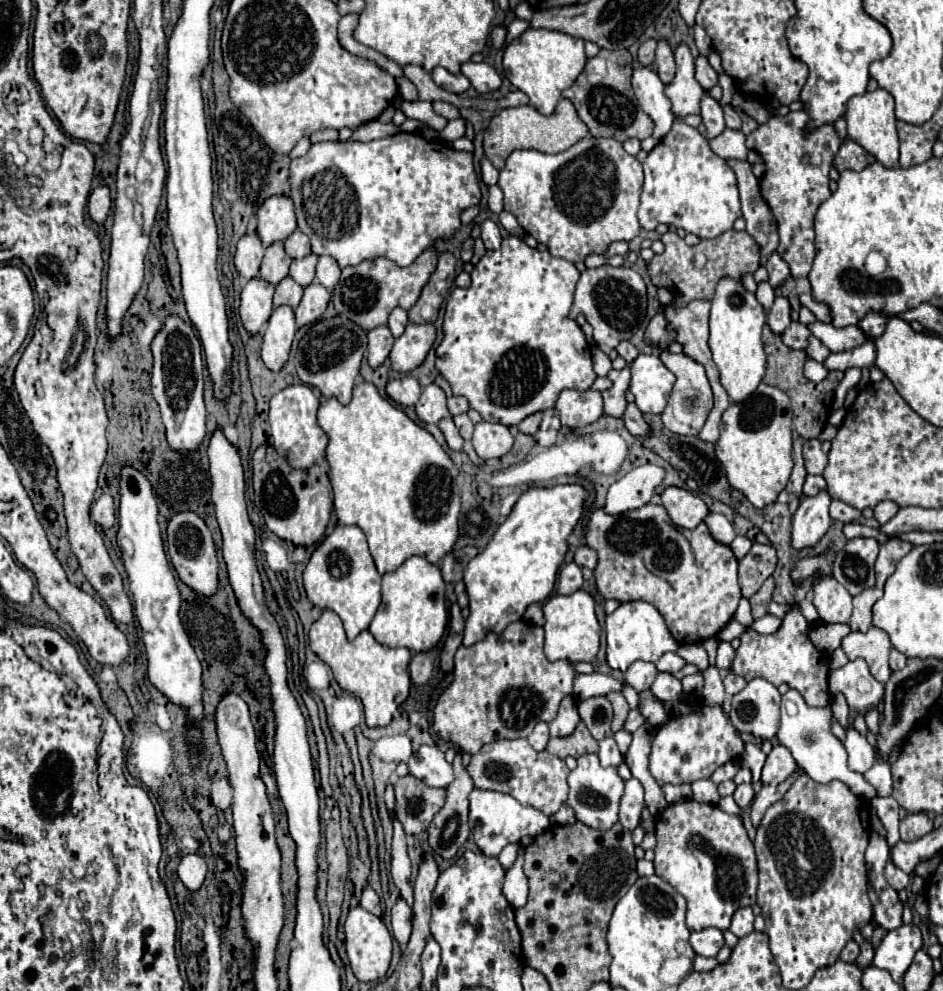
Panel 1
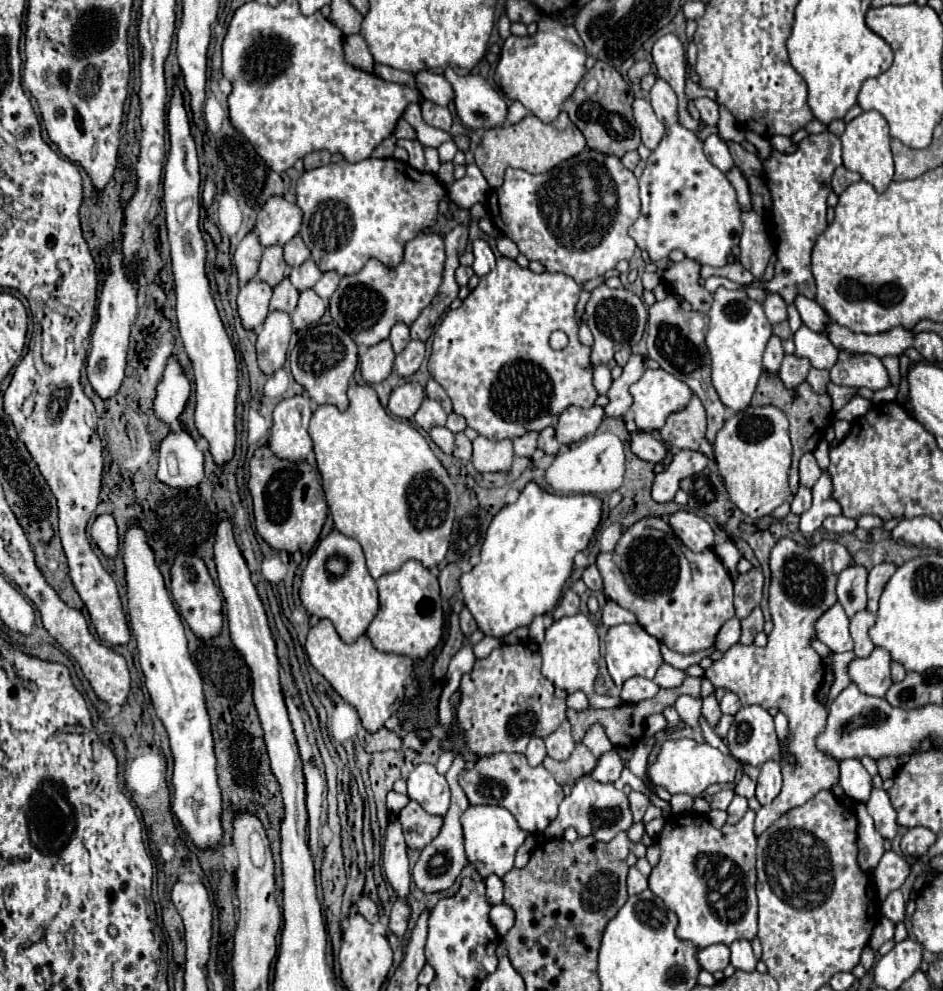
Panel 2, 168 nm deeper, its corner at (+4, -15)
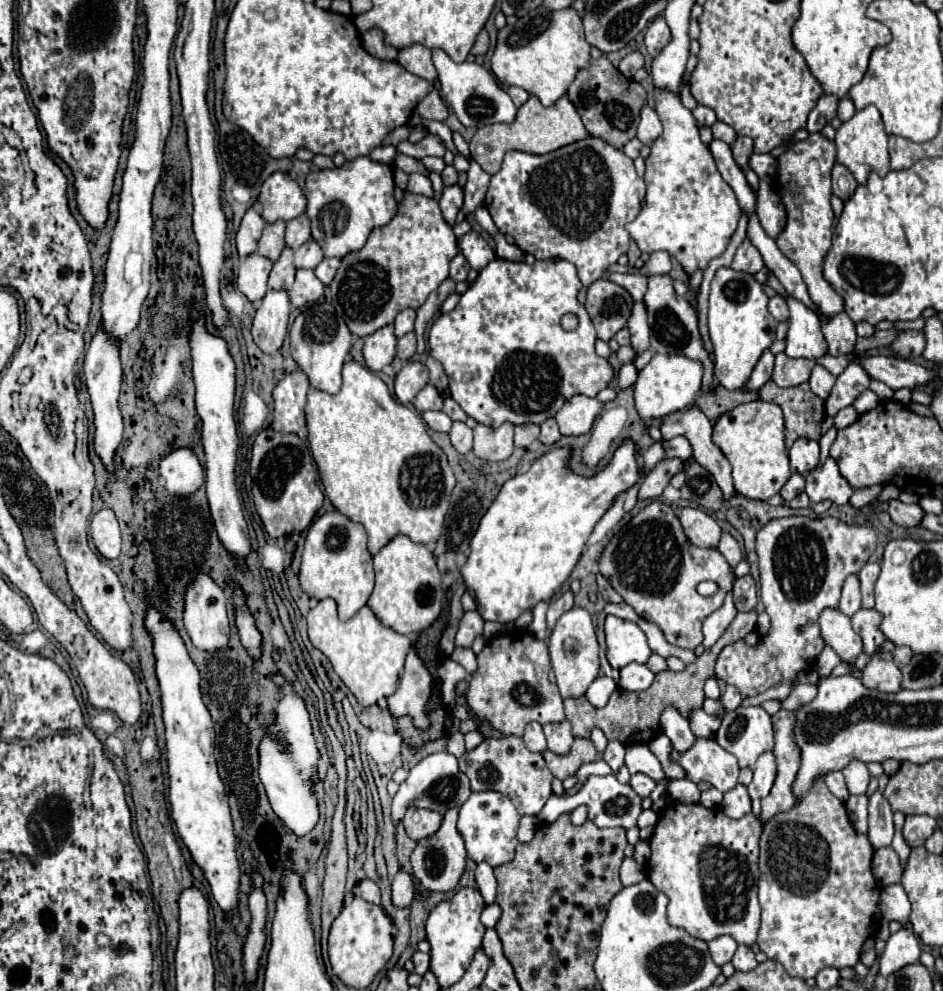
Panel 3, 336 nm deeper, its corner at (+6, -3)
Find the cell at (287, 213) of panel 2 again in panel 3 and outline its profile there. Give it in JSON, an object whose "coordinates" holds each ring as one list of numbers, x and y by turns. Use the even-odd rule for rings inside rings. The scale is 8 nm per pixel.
{"coordinates":[[283,172,271,174,259,194,259,208,261,216,267,224,273,224,277,220,289,222,305,212,307,200,295,180,291,180]]}

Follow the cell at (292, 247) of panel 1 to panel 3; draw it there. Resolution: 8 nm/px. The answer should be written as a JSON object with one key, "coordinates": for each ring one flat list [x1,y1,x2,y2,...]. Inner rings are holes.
{"coordinates":[[301,214,295,220,287,222,287,232,285,232,285,244,295,250,301,244,305,244,311,238,311,230,309,230,309,220,305,214]]}

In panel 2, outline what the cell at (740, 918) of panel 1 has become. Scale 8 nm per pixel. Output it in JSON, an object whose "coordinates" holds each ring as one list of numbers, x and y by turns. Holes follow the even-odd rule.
{"coordinates":[[737,940,737,942,731,944,731,964,737,970,743,970,743,972,753,972,755,970,757,960,753,956,749,940]]}

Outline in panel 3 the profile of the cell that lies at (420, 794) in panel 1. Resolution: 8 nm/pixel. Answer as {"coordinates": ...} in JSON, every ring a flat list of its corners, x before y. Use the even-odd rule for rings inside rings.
{"coordinates":[[411,806,403,818,403,826,405,826,407,836,417,842,421,838,435,834,441,826,441,820,443,820,443,816,439,812]]}

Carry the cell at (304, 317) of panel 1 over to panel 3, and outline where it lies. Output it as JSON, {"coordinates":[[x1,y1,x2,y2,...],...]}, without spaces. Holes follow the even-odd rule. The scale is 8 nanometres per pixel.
{"coordinates":[[297,270,295,284,287,290,291,304,295,308,303,308,307,304,317,302,323,296,323,284,317,280,313,270]]}

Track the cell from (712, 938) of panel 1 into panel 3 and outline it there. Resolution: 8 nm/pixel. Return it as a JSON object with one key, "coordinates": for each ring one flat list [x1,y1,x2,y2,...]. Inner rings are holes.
{"coordinates":[[717,936,707,944,709,944,711,958,717,966,723,966,723,964,731,962,731,958,735,954,735,948,737,948,737,942,731,936]]}

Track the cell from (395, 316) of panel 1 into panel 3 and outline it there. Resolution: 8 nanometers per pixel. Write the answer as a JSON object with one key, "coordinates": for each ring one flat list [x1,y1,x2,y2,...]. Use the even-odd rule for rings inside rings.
{"coordinates":[[407,308,407,310,399,312,397,318,395,318,395,336,401,338,407,332,411,332,413,330,413,322,415,322,415,310]]}

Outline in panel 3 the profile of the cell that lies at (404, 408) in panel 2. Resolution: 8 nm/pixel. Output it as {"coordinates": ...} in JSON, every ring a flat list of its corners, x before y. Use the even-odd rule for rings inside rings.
{"coordinates":[[409,362,395,376,395,398,401,404,411,404,419,388,423,388,427,382,429,382,427,366,421,362]]}

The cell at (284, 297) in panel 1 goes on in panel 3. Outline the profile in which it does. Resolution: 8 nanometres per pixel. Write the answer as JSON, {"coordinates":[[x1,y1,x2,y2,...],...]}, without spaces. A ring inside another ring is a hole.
{"coordinates":[[285,248,279,256,279,260,273,264,271,276,269,276,269,288,271,290,289,290,295,282,295,268,293,268,293,250]]}

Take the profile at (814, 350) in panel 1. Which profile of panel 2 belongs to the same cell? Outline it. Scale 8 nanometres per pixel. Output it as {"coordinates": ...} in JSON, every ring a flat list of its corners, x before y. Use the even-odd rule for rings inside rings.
{"coordinates":[[811,368,811,370,809,370,809,376,807,376,807,382,811,384,811,388,813,388,817,394,827,394,829,370,817,370,817,368]]}

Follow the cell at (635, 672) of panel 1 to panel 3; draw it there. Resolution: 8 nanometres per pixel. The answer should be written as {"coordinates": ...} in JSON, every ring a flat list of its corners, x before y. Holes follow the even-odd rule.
{"coordinates":[[627,664,623,670,621,670,621,680,619,680,619,686,623,690,647,690,651,684,653,684,653,678,655,674,643,666,643,664]]}

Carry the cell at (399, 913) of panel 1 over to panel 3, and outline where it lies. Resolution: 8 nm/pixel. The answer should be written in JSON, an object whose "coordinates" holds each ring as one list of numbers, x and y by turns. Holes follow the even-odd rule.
{"coordinates":[[403,870,397,872,395,880,393,880,393,906,397,908,407,908,411,906,413,902,413,896,415,896,415,888,413,888,413,882,411,882,411,876]]}

